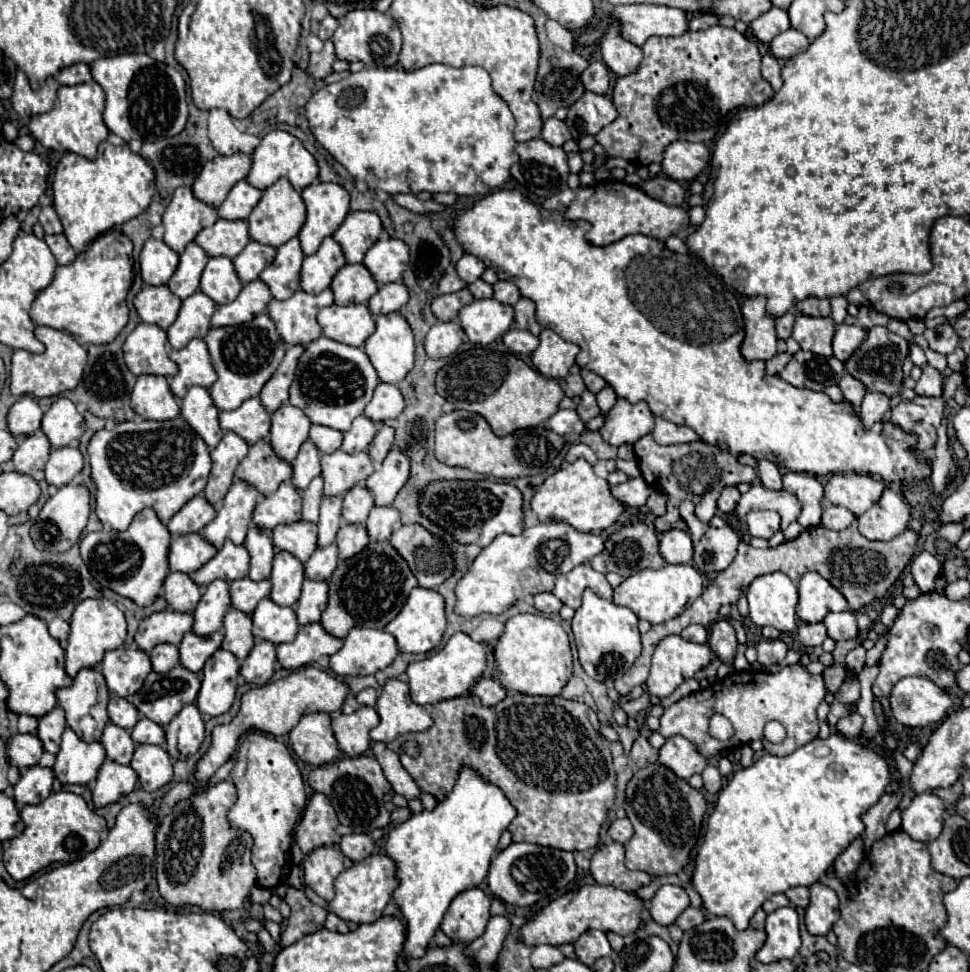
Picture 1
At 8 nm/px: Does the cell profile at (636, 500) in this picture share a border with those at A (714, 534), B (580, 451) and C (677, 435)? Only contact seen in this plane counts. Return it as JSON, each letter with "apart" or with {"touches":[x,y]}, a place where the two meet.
{"A":"apart","B":"apart","C":"apart"}

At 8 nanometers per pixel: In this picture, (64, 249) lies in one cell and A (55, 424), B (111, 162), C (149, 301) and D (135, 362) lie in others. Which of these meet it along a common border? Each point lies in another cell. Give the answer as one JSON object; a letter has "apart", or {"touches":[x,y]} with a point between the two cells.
{"A":"apart","B":{"touches":[69,242]},"C":"apart","D":"apart"}

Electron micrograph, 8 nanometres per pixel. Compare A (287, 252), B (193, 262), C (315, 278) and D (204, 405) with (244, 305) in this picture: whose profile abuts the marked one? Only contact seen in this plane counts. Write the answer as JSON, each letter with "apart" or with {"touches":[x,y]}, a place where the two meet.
{"A":{"touches":[267,287]},"B":"apart","C":"apart","D":"apart"}

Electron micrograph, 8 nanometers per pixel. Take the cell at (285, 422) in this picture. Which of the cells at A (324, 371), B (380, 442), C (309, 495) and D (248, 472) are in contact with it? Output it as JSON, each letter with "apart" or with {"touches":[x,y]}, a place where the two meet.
{"A":{"touches":[301,411]},"B":"apart","C":"apart","D":{"touches":[276,453]}}

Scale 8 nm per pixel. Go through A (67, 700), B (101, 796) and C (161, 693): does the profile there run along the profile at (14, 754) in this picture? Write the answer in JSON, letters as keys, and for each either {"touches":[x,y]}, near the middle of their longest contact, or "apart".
{"A":"apart","B":"apart","C":"apart"}

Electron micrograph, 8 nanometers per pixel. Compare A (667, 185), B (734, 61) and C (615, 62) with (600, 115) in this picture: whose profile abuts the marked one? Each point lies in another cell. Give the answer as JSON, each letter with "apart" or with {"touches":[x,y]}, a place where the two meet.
{"A":"apart","B":{"touches":[613,120]},"C":"apart"}

